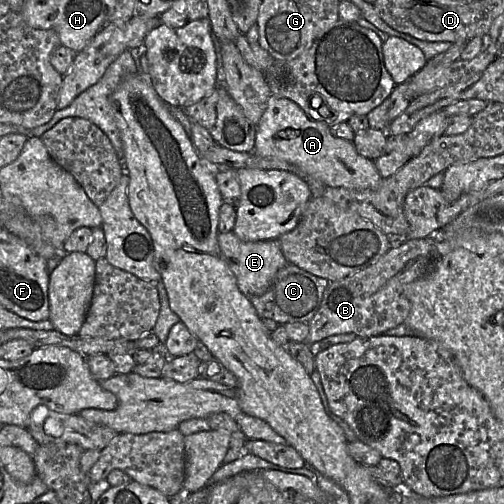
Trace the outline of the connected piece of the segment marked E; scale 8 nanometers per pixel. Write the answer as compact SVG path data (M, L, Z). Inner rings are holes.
M230 231L218 233L218 244L224 260L236 278L239 290L247 297L265 293L276 273L288 263L281 250L279 239L245 242Z

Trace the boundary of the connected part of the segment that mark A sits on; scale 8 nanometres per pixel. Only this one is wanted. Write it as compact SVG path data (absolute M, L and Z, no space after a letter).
M272 94L256 126L253 153L286 161L296 166L303 176L315 179L326 187L373 190L383 180L375 162L361 156L353 142L335 137L328 125L312 120L291 100Z

